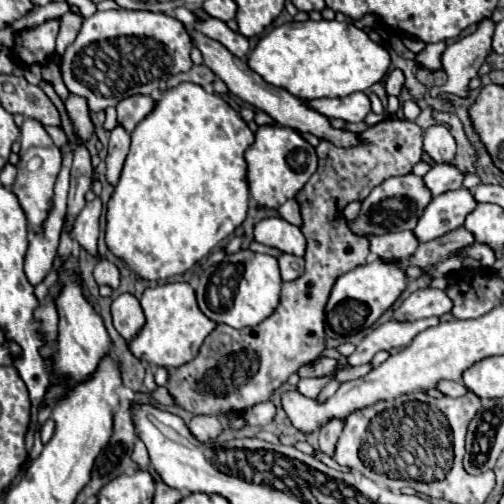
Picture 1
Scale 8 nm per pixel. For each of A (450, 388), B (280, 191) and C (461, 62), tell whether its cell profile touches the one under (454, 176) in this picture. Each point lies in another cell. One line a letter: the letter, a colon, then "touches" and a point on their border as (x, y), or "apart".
A: apart
B: apart
C: apart

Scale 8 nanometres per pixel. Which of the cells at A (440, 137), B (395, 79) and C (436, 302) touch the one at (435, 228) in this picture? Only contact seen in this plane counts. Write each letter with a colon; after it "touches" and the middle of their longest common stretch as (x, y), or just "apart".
A: apart
B: apart
C: apart

